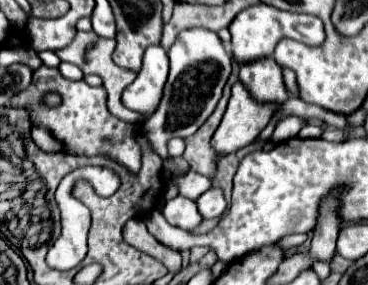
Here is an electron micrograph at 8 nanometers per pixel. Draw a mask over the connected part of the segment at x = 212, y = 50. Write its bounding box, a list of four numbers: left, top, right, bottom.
[143,27,231,159]

